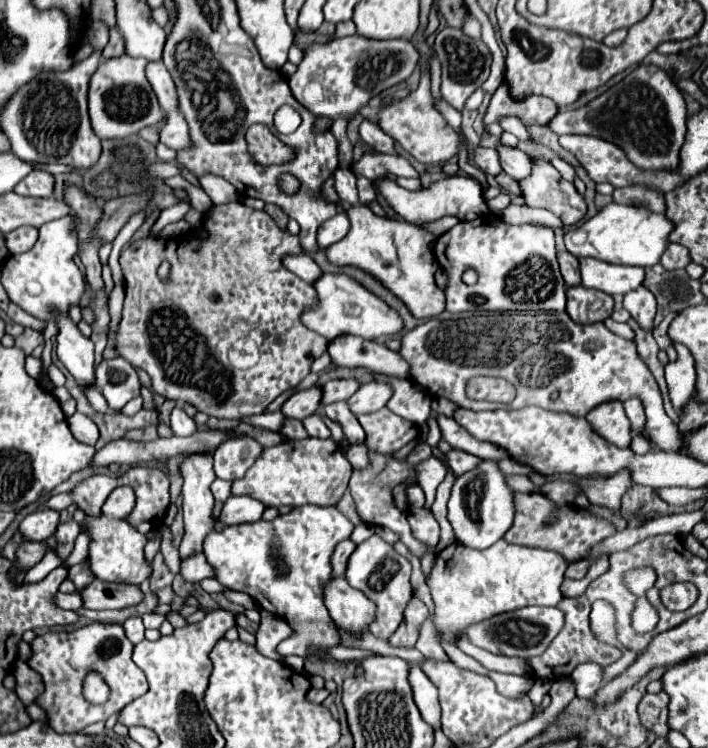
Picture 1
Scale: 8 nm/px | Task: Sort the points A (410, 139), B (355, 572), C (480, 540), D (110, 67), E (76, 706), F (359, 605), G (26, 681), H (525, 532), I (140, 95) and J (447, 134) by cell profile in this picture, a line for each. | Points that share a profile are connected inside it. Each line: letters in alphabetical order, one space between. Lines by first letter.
A J
B
C
D I
E
F
G
H

